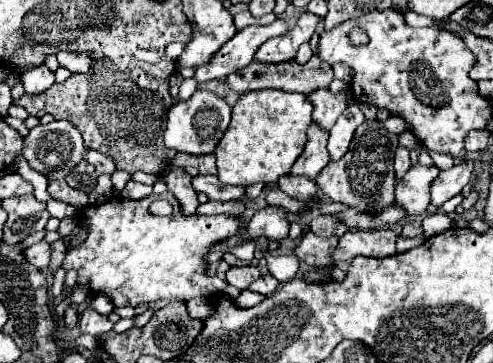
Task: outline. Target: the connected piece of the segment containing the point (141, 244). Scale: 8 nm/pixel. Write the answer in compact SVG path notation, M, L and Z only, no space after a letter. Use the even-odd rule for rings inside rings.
M165 191L163 199L173 205L169 217L159 217L149 211L153 201L161 199L159 195L149 195L139 201L127 199L109 199L99 205L87 205L79 211L83 215L83 225L87 227L87 239L67 249L63 269L77 271L77 285L87 285L91 293L105 295L113 301L115 307L137 307L139 303L157 303L157 301L189 301L201 295L217 295L225 291L227 283L215 277L203 275L207 247L215 241L223 241L235 235L239 221L237 217L225 215L189 215L183 217L177 199Z

